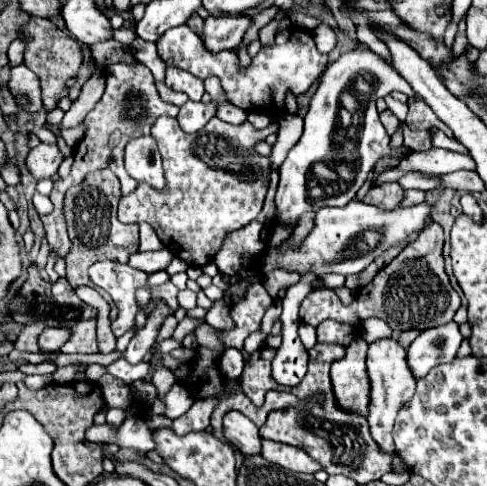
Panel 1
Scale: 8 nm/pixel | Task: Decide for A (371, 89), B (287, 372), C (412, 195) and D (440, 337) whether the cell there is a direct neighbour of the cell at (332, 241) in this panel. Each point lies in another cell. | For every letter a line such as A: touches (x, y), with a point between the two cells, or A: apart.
A: touches (335, 206)
B: touches (310, 273)
C: touches (411, 206)
D: apart

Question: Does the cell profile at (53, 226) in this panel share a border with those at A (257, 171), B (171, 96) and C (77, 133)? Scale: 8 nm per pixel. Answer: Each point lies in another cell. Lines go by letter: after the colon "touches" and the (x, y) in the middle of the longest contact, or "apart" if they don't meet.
A: touches (158, 118)
B: touches (161, 97)
C: touches (83, 135)

